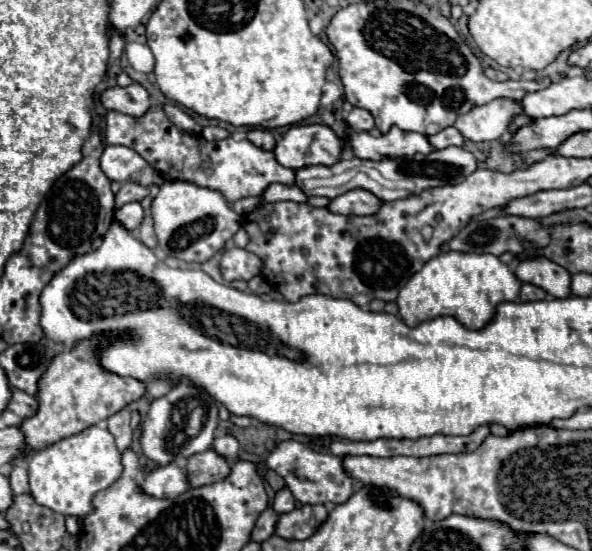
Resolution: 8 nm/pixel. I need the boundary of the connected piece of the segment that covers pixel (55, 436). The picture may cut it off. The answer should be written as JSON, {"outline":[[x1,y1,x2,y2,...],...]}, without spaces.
{"outline":[[96,335,96,339,84,339,70,351,54,357,48,371,40,379,38,413,30,419,24,419,20,425,30,451,44,449,64,437,76,435,96,425,126,405,138,401,146,393,144,381,112,375,100,367,100,359,96,359,96,343,108,343,108,339,112,339,112,335]]}

